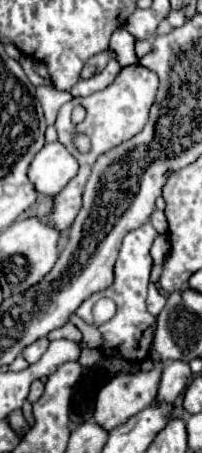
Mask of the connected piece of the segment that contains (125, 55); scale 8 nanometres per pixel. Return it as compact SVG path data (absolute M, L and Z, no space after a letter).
M117 29L111 37L111 51L115 53L115 59L119 61L121 67L125 65L135 65L137 55L135 55L135 39L127 29Z

